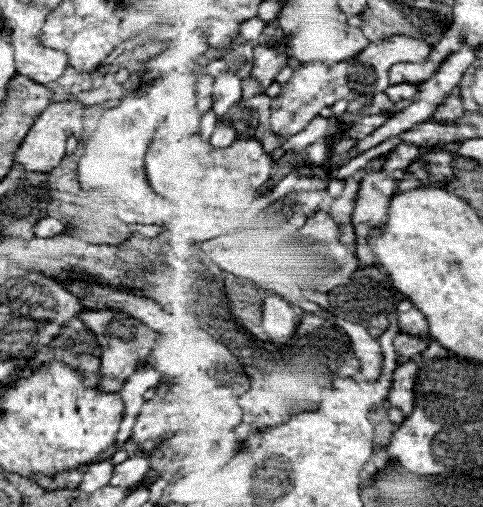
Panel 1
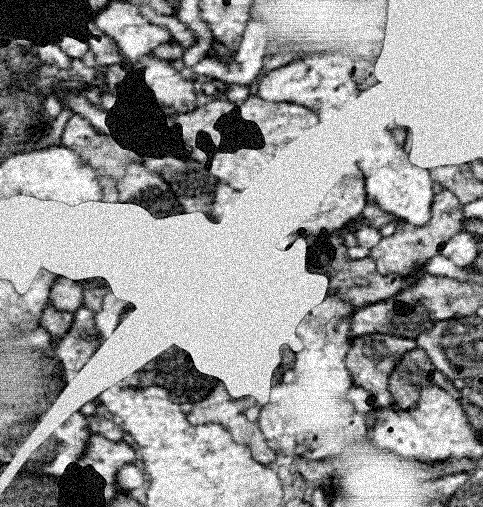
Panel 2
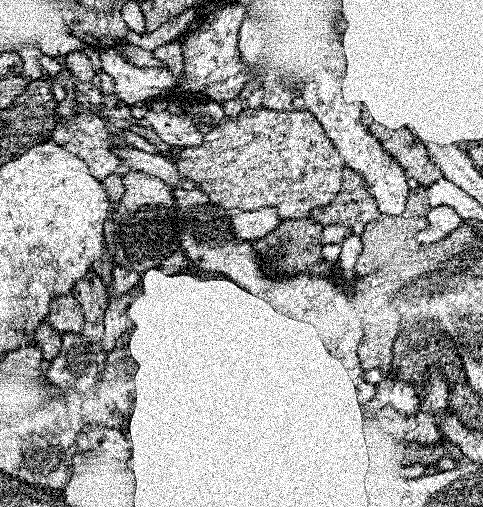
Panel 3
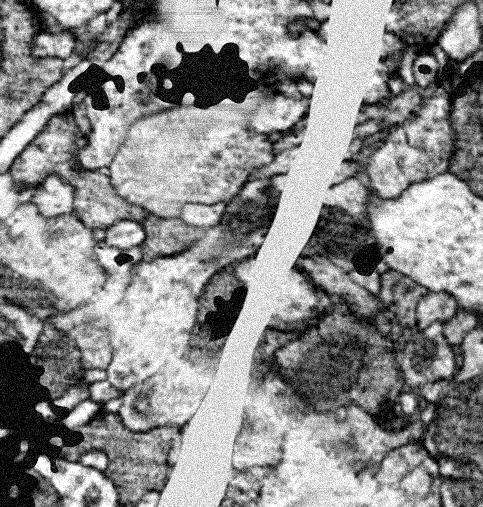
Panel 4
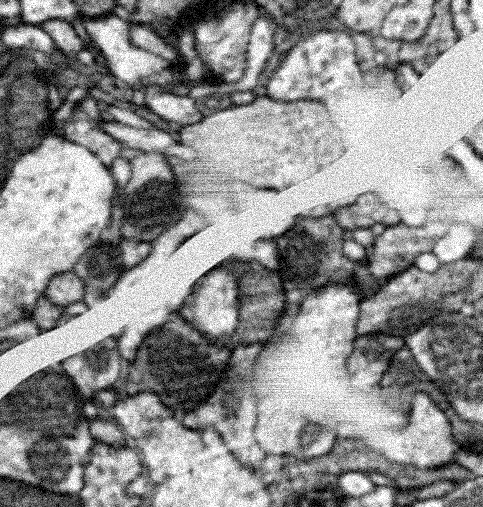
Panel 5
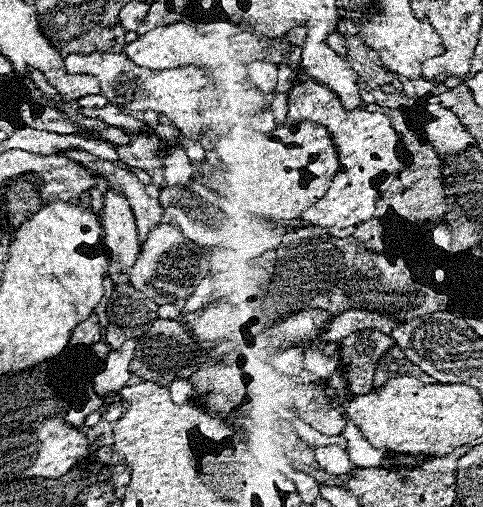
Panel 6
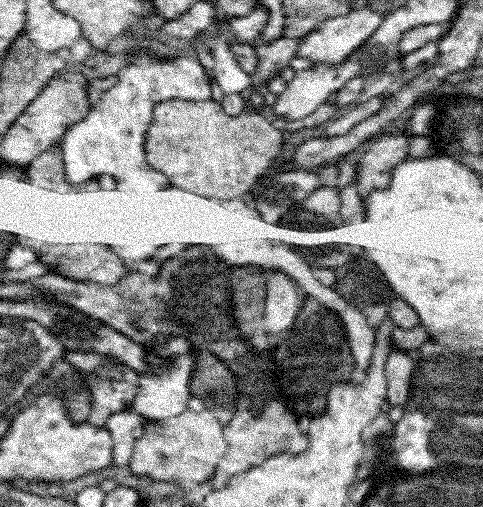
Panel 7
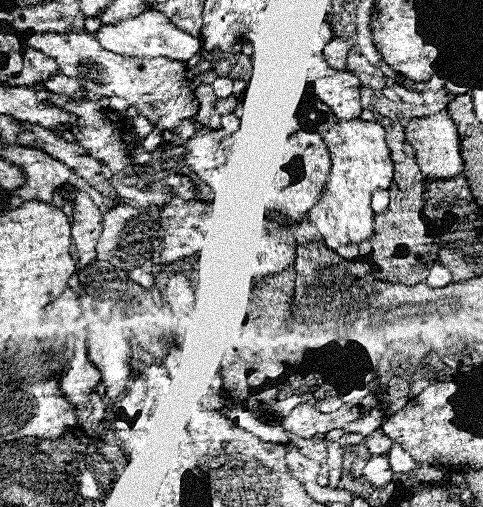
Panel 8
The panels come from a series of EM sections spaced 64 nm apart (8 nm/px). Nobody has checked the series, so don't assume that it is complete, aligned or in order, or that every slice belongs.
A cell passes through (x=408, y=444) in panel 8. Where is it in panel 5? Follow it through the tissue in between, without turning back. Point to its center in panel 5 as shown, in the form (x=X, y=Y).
(x=429, y=439)

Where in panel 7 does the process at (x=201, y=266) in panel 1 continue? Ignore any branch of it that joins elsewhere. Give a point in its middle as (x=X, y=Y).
(x=194, y=296)

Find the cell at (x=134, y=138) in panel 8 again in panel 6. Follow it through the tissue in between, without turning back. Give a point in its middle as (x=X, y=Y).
(x=146, y=152)

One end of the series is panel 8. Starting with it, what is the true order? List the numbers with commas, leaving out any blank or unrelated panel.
8, 6, 1, 7, 2, 5, 3, 4

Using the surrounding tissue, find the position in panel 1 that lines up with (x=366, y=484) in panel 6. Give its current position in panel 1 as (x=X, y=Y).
(x=100, y=502)

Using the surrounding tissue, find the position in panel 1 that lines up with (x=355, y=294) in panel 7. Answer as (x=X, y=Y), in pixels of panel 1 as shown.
(x=355, y=308)

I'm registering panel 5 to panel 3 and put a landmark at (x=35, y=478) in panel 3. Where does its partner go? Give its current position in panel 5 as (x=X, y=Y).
(x=41, y=488)

